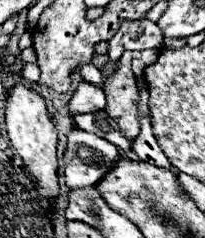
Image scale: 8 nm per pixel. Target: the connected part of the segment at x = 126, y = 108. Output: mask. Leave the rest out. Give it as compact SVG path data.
M123 51L119 57L117 69L105 77L103 91L107 95L105 111L117 119L119 127L129 139L135 139L139 135L139 117L137 117L137 83L135 75L131 71L131 51Z

